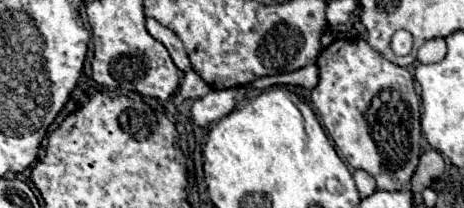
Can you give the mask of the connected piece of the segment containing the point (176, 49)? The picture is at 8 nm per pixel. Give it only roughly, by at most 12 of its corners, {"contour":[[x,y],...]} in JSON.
{"contour":[[147,17],[147,31],[163,43],[181,71],[191,63],[181,39],[157,19]]}

